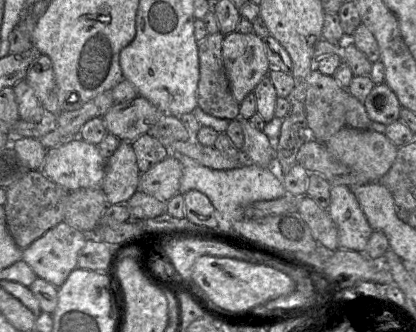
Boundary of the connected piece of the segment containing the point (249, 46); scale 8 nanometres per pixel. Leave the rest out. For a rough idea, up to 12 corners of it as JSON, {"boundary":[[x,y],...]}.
{"boundary":[[225,34],[222,55],[240,104],[272,69],[264,40]]}

